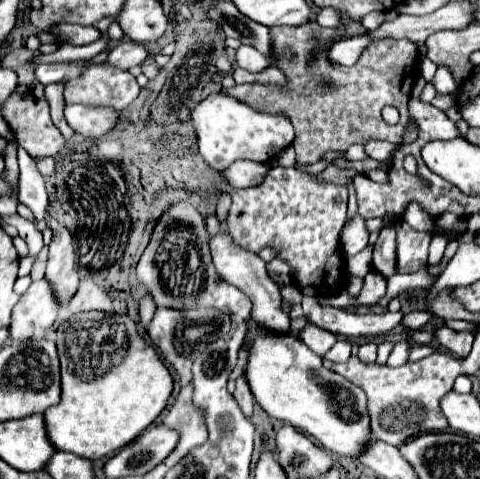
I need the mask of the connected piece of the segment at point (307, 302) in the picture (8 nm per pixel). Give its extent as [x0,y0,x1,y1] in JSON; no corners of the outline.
[303,295,403,339]

